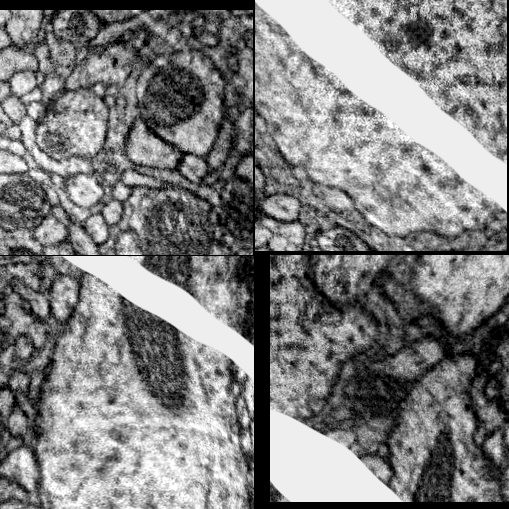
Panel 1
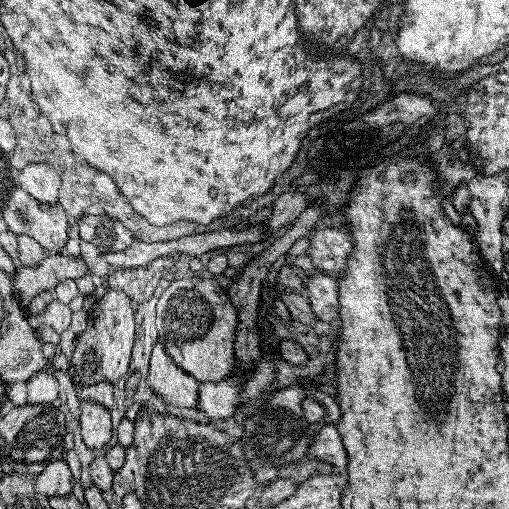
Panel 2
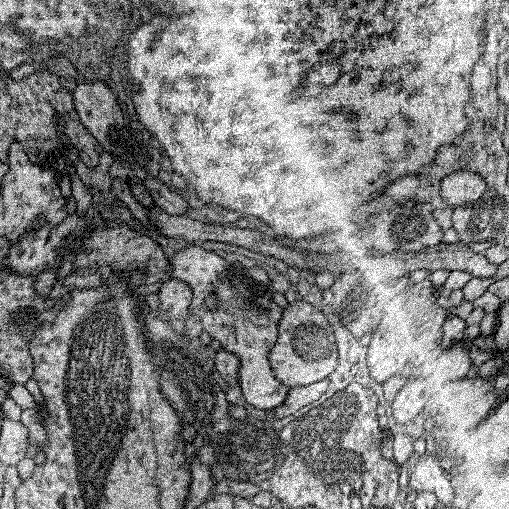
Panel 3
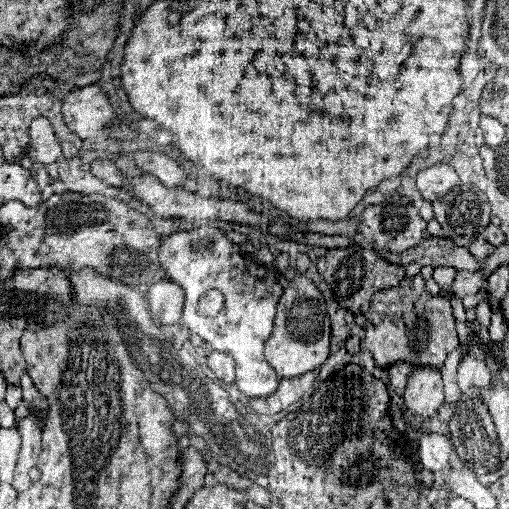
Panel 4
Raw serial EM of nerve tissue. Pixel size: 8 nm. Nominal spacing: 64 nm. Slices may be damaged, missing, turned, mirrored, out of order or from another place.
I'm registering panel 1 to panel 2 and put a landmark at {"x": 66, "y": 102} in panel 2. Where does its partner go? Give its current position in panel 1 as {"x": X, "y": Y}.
{"x": 300, "y": 135}

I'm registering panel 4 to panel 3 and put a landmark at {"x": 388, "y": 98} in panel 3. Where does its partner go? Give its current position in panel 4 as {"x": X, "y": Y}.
{"x": 382, "y": 107}

